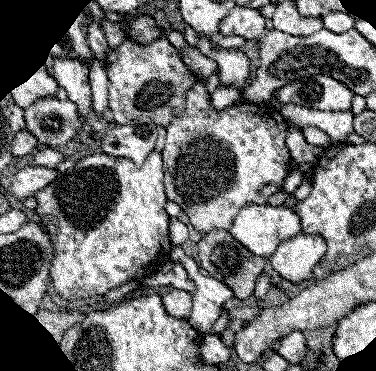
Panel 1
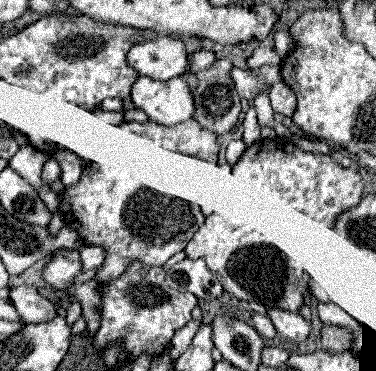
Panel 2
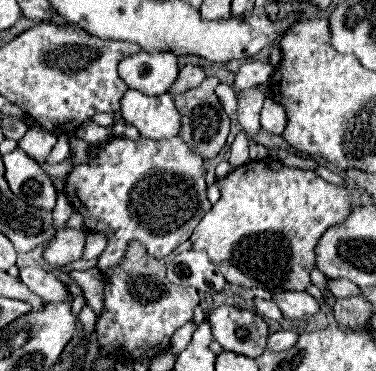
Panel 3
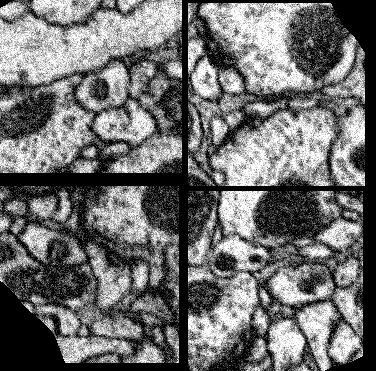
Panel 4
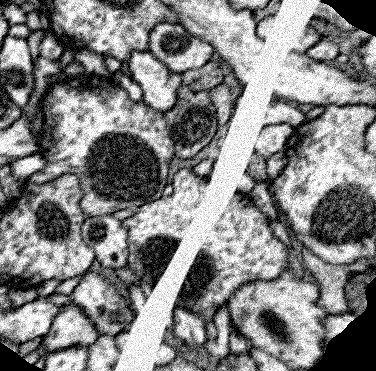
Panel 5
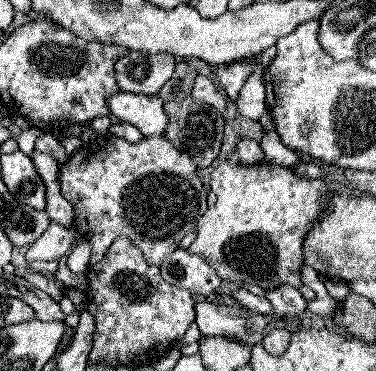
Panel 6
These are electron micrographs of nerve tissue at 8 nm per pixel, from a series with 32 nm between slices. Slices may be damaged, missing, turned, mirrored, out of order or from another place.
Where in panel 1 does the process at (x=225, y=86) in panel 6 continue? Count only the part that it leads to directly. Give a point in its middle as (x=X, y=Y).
(x=221, y=323)

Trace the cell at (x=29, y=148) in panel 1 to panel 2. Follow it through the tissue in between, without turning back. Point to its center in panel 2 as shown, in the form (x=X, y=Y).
(x=272, y=357)

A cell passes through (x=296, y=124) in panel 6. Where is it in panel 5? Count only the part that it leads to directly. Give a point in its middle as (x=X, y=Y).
(x=327, y=189)

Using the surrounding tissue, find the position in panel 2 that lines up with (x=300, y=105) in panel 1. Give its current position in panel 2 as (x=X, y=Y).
(x=42, y=201)

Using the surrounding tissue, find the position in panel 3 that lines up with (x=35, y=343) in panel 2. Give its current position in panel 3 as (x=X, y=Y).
(x=46, y=322)

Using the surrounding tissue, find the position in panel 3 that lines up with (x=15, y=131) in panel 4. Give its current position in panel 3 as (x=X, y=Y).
(x=48, y=65)

